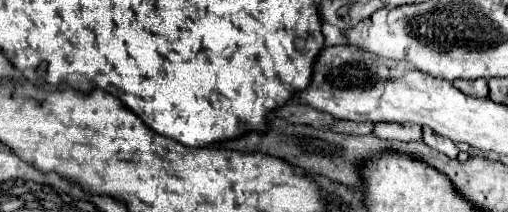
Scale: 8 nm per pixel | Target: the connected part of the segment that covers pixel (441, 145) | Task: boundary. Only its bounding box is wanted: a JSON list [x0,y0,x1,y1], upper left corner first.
[422,127,458,159]

